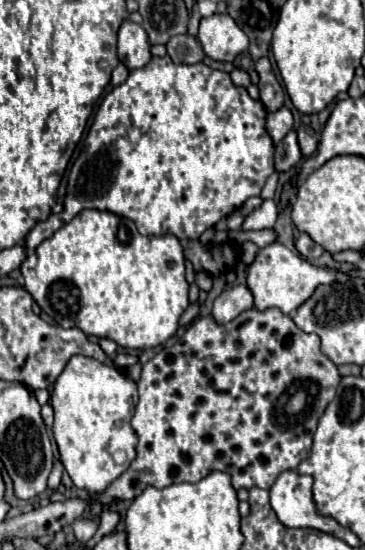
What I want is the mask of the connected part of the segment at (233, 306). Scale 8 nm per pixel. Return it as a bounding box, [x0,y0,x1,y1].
[212,285,254,323]

